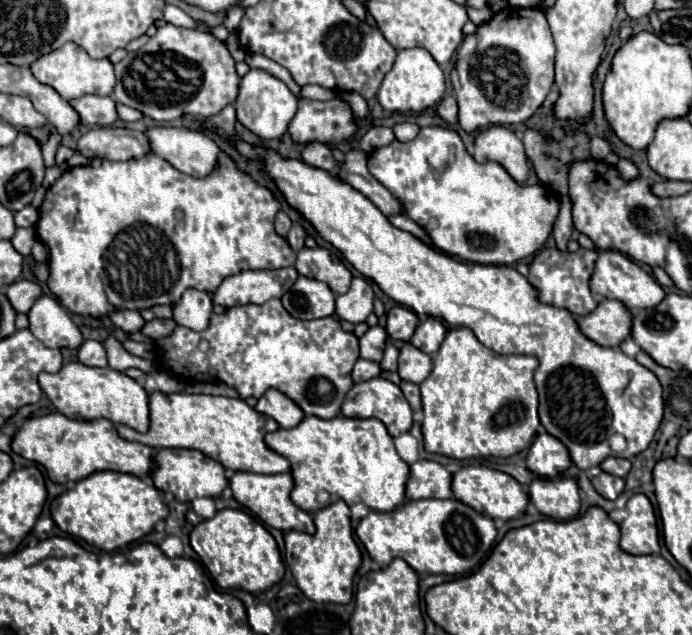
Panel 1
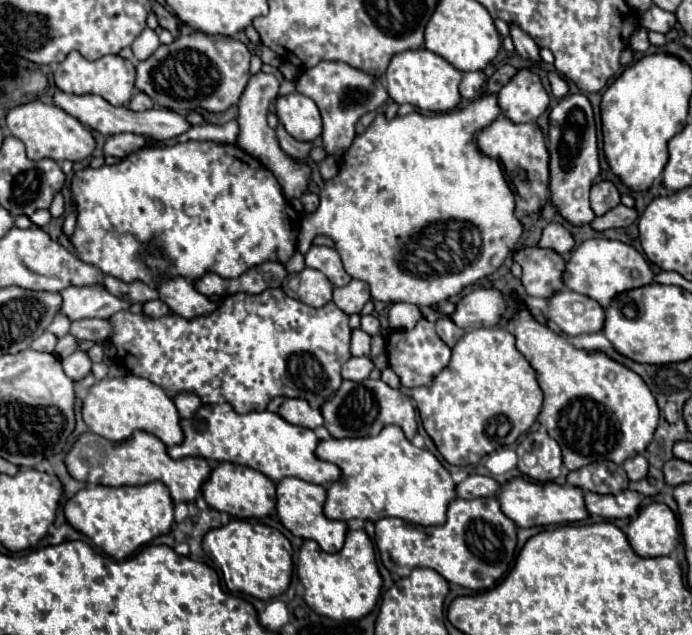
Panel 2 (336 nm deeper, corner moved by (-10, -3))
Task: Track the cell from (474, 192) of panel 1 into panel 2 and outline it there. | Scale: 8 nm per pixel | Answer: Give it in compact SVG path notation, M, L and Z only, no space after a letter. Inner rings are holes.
M487 95L487 97L479 97L477 101L471 101L465 109L459 111L449 111L449 113L433 113L433 115L423 115L423 113L409 113L405 117L397 115L395 119L387 121L383 113L379 113L375 117L375 121L371 123L371 127L357 135L351 143L351 147L345 151L343 155L343 163L339 169L339 175L333 177L331 181L325 183L323 191L321 191L321 203L317 207L315 213L307 215L301 223L301 231L299 231L299 243L297 243L297 251L299 253L307 253L311 247L313 237L317 235L327 235L335 241L335 249L343 259L343 267L345 271L353 277L353 279L363 279L369 283L371 287L371 297L375 301L385 301L385 303L397 303L397 301L407 301L407 303L415 303L415 305L435 305L439 301L445 301L451 295L457 295L463 287L479 281L481 277L489 277L491 273L495 273L501 263L507 259L507 255L511 253L511 249L517 245L517 241L523 235L523 223L515 217L515 195L511 191L511 187L507 187L507 181L503 179L503 171L499 167L499 163L495 163L495 159L483 155L481 151L477 151L475 147L475 133L487 125L491 125L497 115L499 115L499 105L497 105L497 95ZM435 223L471 223L471 227L467 227L467 231L463 231L463 227L435 227Z

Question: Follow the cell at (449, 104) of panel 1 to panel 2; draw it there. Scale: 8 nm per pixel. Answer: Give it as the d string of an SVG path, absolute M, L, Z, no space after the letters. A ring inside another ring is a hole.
M473 71L473 73L465 73L463 75L463 81L459 85L459 93L463 99L477 99L483 91L483 85L485 85L485 75L481 71Z

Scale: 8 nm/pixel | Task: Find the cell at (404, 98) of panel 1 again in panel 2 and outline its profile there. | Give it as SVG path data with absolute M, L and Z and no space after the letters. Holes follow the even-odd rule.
M415 49L415 51L403 51L395 55L385 71L387 81L387 93L395 103L411 103L421 111L429 113L445 113L459 105L459 83L463 73L455 69L451 63L447 63L443 57L427 51L427 49Z

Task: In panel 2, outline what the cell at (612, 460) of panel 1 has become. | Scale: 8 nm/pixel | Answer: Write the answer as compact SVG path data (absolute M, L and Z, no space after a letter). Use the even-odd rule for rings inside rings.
M635 455L623 463L623 469L631 481L639 481L647 475L647 459L643 455Z

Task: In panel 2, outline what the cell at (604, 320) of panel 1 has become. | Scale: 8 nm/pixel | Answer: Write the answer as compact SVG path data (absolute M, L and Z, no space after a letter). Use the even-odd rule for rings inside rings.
M563 289L555 293L549 303L549 319L565 333L565 335L589 335L603 329L603 307L595 303L595 299L587 299L587 295L579 295L571 289Z

